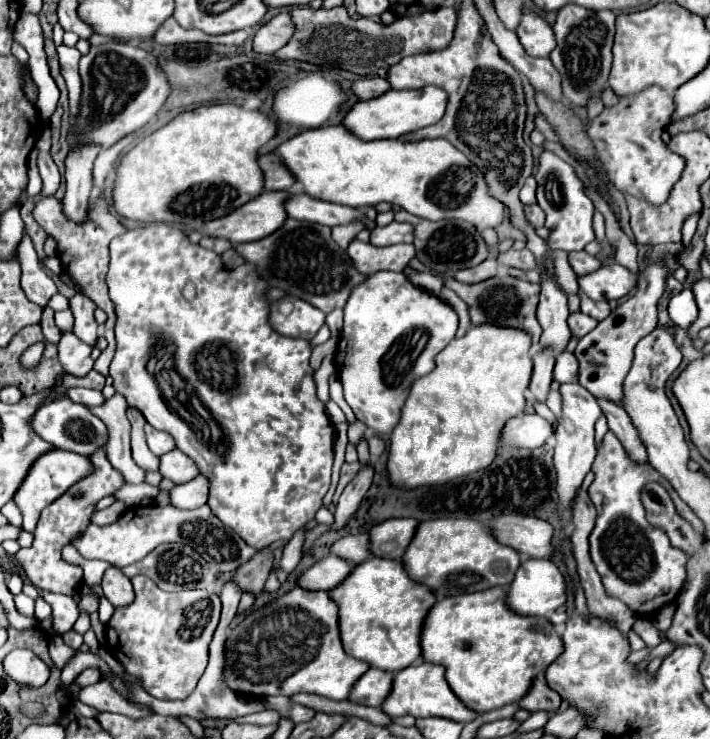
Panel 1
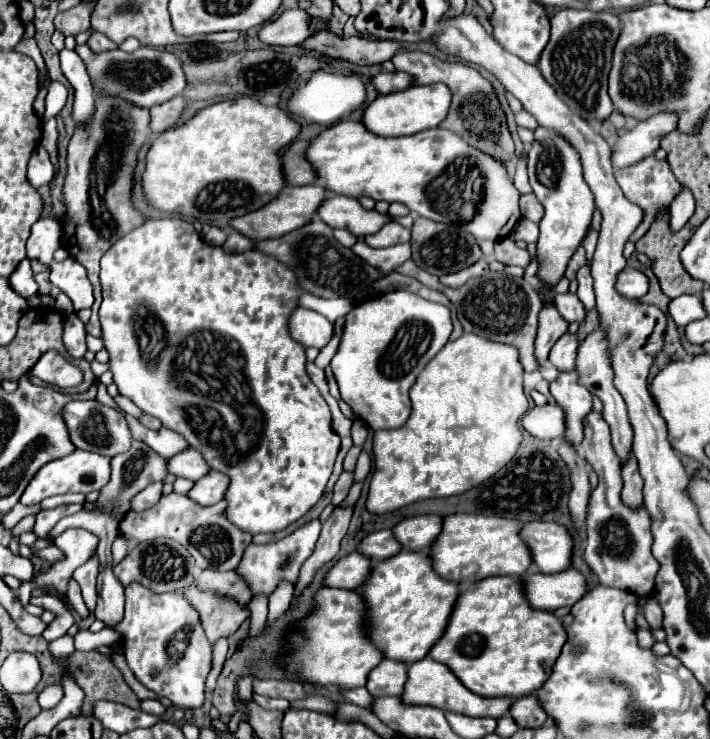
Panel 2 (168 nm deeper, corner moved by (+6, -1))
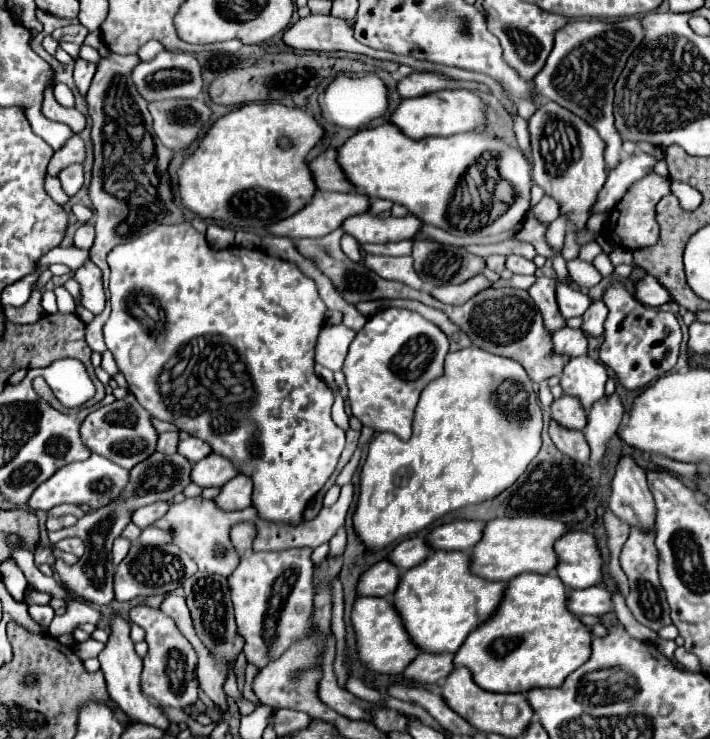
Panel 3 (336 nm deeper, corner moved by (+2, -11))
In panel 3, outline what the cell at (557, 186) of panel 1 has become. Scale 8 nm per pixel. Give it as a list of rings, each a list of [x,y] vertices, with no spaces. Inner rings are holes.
[[[544,100],[530,116],[528,132],[532,142],[534,182],[542,186],[548,196],[556,198],[560,202],[562,214],[568,214],[576,230],[582,230],[590,218],[590,208],[606,182],[606,142],[600,138],[596,128],[552,100]]]

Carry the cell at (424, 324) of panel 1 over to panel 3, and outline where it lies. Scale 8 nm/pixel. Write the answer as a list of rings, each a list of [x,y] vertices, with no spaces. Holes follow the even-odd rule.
[[[386,308],[368,318],[366,326],[350,344],[344,362],[348,398],[352,414],[376,432],[392,432],[398,426],[398,438],[408,440],[412,434],[412,416],[426,384],[442,374],[448,338],[420,314],[402,308]]]

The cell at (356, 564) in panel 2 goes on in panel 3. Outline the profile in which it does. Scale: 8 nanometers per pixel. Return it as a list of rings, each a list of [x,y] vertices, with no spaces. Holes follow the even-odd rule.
[[[382,560],[374,564],[368,572],[362,574],[358,582],[358,594],[360,596],[380,596],[390,598],[400,582],[400,568],[396,568],[392,562]]]

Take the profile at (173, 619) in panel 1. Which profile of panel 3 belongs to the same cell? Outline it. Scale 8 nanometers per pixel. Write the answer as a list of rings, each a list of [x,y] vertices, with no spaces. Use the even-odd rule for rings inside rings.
[[[138,604],[130,610],[130,620],[146,630],[148,654],[144,658],[142,684],[144,694],[154,700],[162,708],[186,708],[198,700],[198,678],[196,678],[196,652],[190,642],[180,634],[174,620],[164,616],[158,608],[150,608],[146,604]]]

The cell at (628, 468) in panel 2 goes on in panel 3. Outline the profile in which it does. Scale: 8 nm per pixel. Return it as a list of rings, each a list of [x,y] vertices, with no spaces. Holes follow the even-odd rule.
[[[632,528],[630,538],[626,540],[626,544],[620,552],[620,566],[622,566],[624,574],[628,576],[628,584],[630,584],[630,592],[626,596],[626,606],[630,608],[632,616],[654,632],[672,624],[670,606],[666,602],[666,594],[658,580],[658,550],[654,546],[654,536],[650,536],[650,532],[640,532],[638,528]]]

